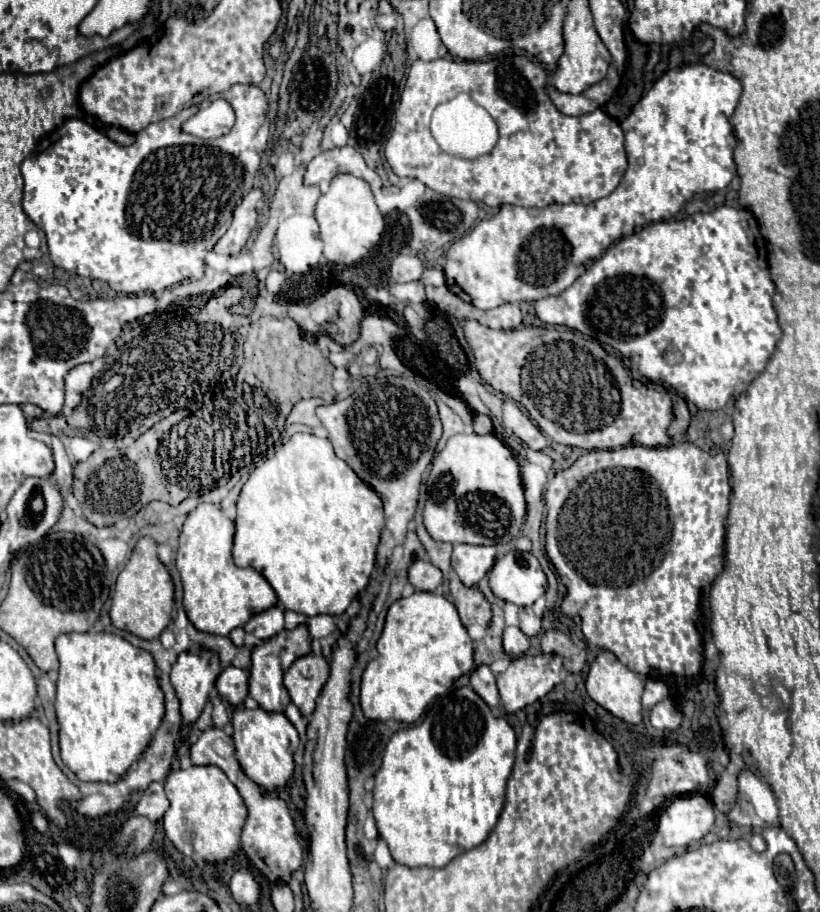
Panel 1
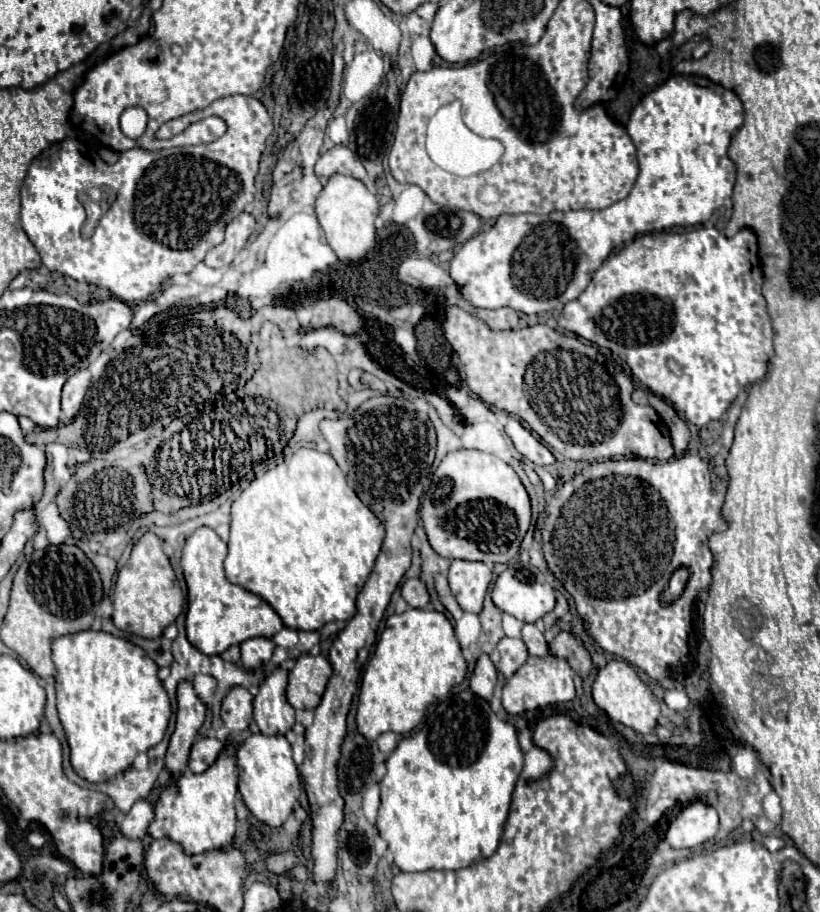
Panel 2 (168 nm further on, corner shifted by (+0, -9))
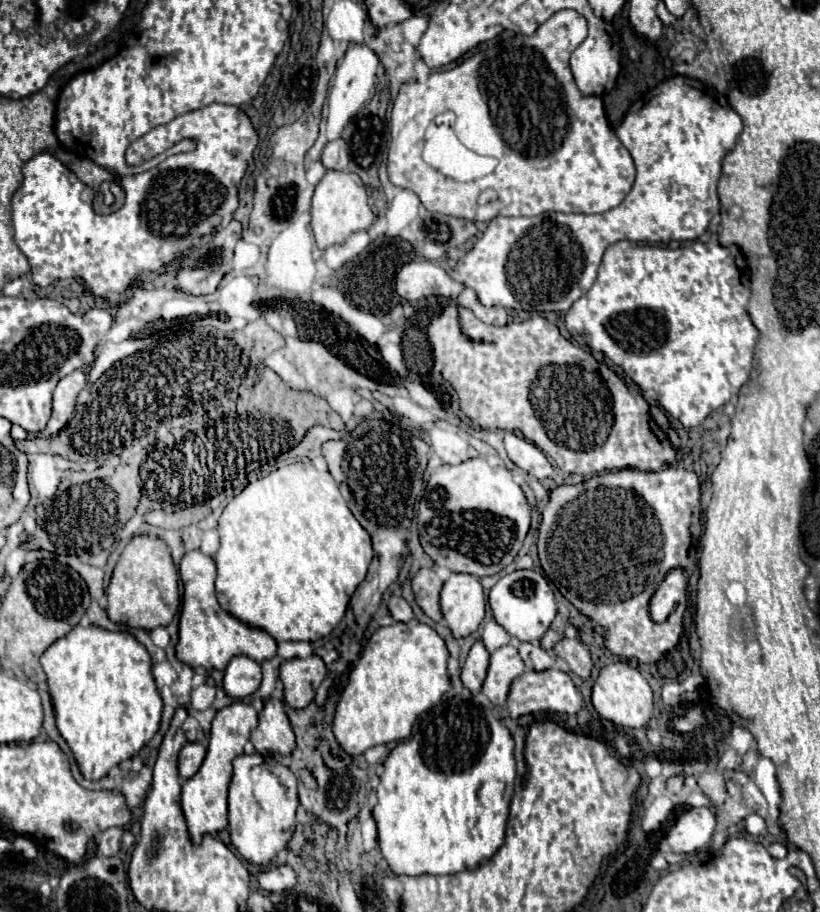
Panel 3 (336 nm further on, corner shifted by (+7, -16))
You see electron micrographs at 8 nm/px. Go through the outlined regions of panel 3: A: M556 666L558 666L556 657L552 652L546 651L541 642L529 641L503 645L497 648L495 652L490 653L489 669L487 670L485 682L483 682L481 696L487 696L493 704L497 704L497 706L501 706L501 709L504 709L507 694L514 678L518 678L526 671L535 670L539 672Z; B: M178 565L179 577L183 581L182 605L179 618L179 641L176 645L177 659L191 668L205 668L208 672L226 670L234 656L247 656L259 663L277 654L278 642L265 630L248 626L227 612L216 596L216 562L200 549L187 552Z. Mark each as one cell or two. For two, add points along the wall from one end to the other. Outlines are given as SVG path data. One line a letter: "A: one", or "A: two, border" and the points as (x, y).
A: two, border (517, 644), (518, 654), (526, 670)
B: one

